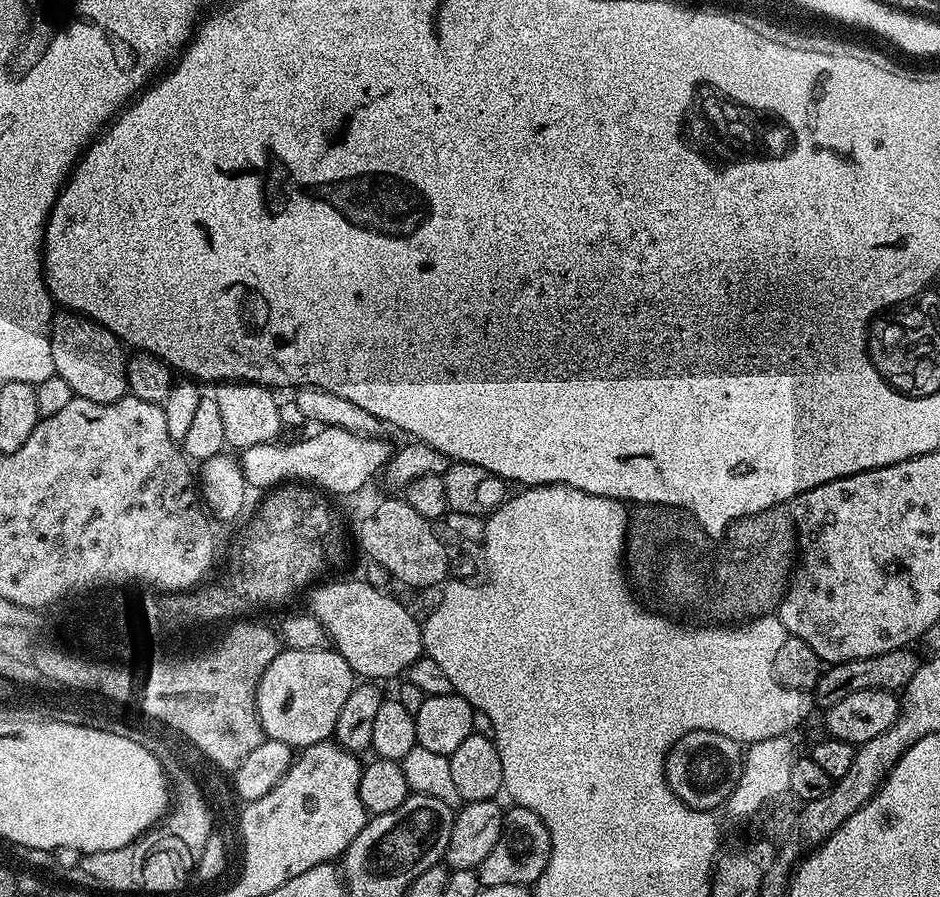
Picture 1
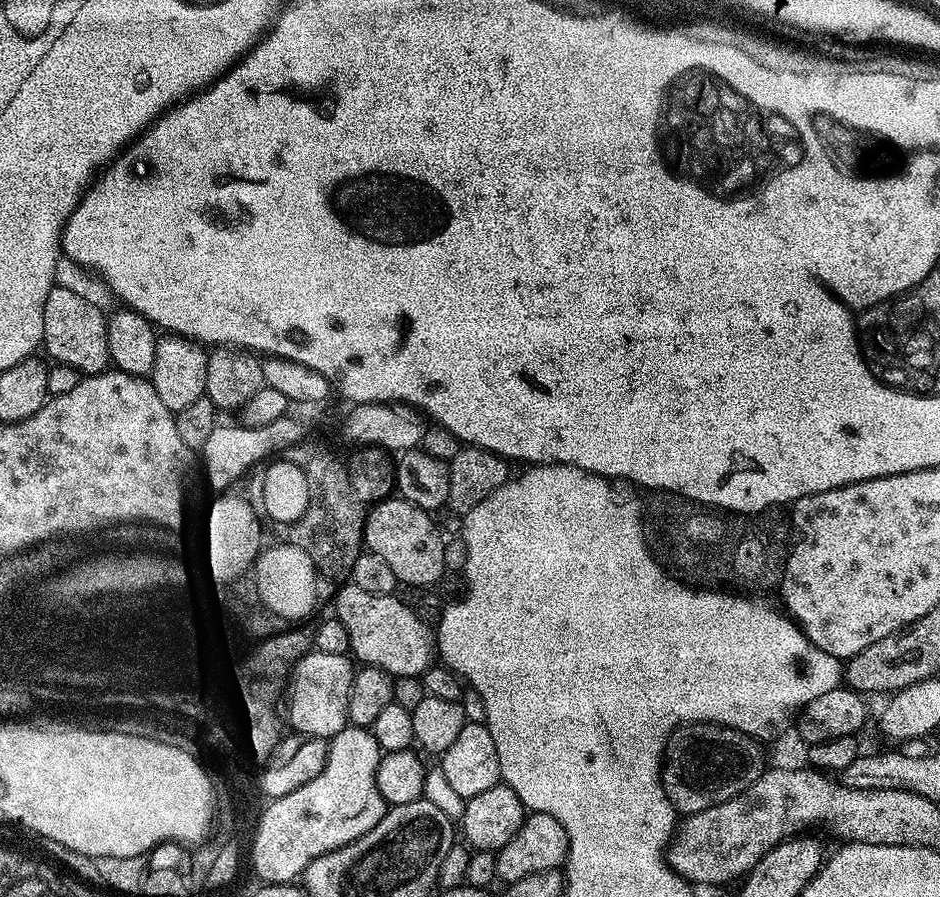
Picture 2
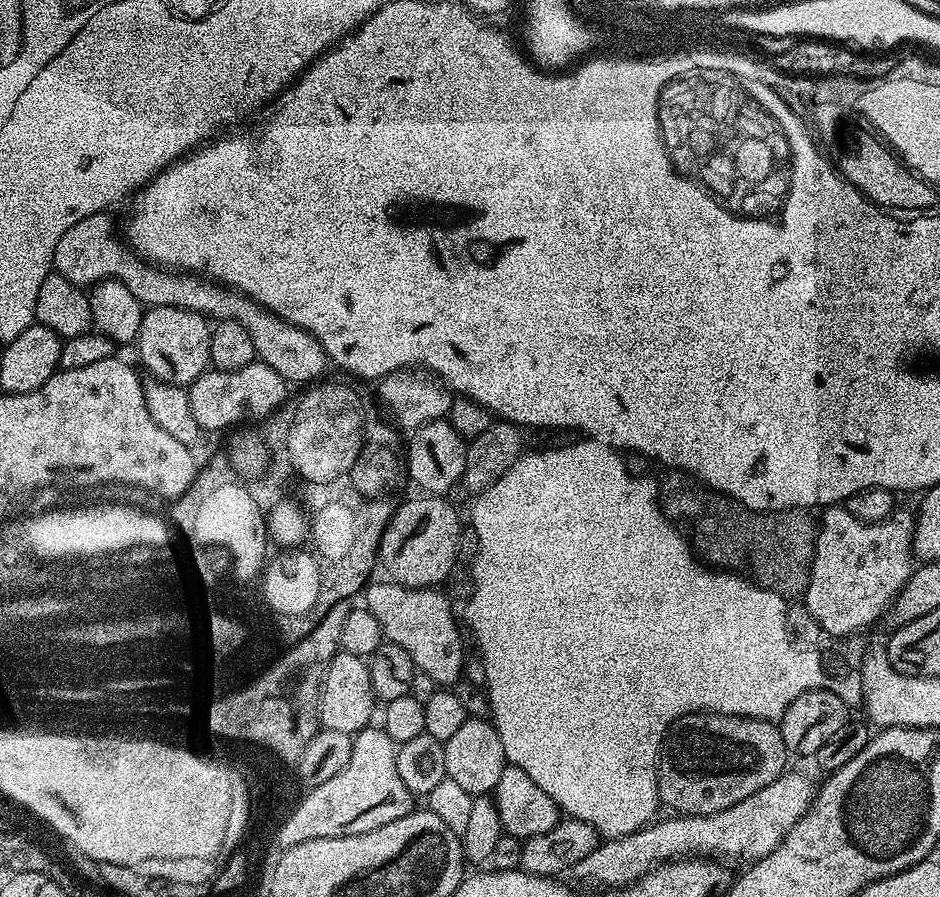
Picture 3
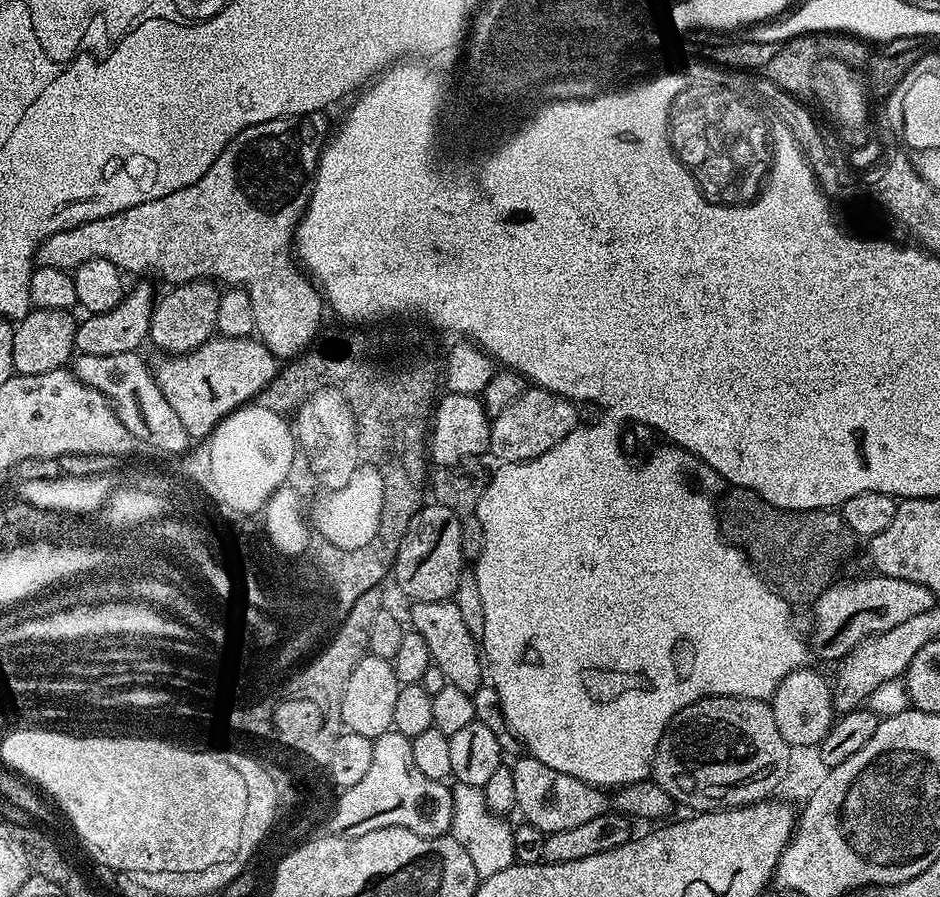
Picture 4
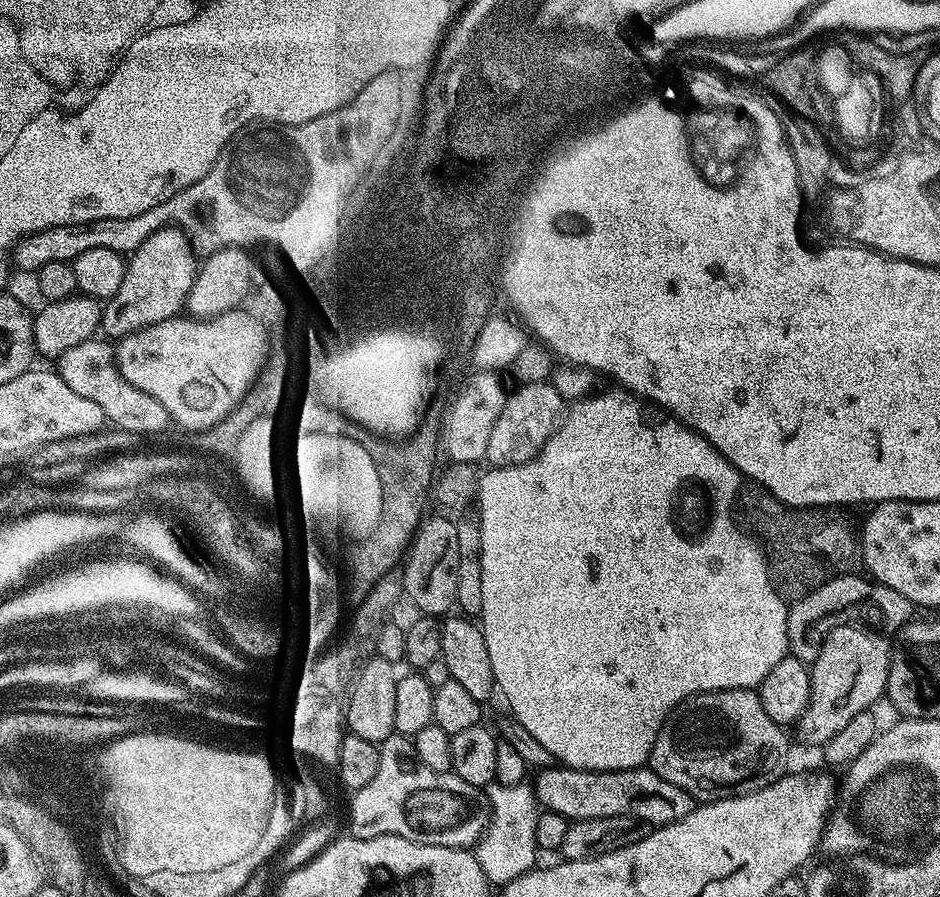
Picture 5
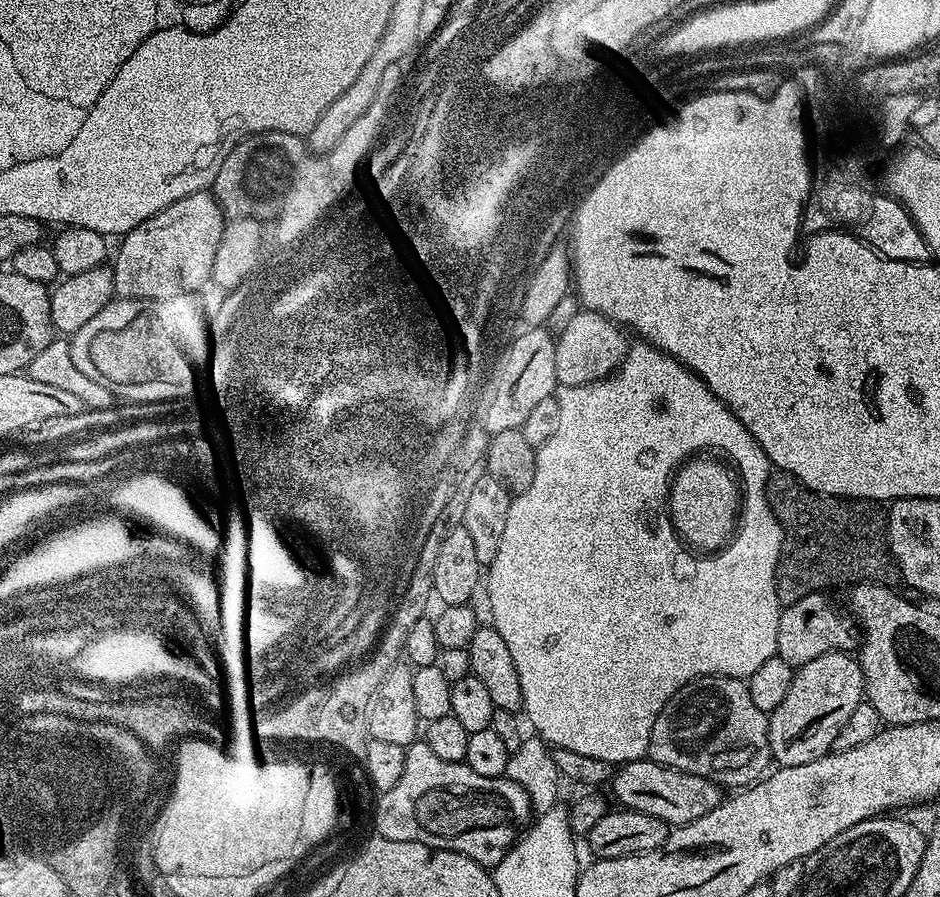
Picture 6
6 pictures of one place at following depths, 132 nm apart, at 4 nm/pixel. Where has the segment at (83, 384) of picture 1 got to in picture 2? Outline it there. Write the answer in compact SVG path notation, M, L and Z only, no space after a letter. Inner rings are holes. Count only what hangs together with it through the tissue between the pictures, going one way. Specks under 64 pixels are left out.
M52 286L44 293L44 309L42 310L42 330L44 343L43 351L46 350L53 357L55 363L74 366L81 374L95 374L103 372L109 367L108 347L106 346L106 330L108 322L105 313L100 313L100 308L92 300L87 300L80 292L72 288L60 288Z

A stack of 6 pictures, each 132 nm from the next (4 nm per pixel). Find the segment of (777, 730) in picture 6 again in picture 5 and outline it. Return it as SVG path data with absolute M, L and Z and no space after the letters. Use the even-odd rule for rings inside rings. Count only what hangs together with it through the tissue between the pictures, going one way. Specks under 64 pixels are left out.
M843 624L824 639L816 660L811 661L810 700L794 725L796 736L804 744L823 746L854 714L869 711L888 687L890 644L881 633L856 624Z

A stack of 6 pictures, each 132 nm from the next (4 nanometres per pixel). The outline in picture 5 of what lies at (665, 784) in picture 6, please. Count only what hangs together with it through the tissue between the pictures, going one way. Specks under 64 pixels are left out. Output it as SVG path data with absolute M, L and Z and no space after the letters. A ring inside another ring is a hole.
M555 766L543 769L539 775L540 778L534 782L534 791L539 803L547 811L557 812L567 817L570 822L589 820L590 818L633 816L635 820L644 820L650 825L659 826L686 818L686 814L690 814L694 807L692 795L686 790L682 790L682 786L674 786L674 782L666 782L666 778L662 778L647 766L614 770L613 772L588 772L585 768Z

